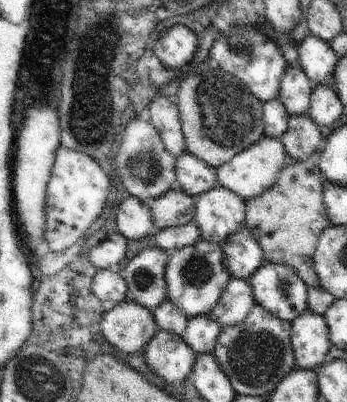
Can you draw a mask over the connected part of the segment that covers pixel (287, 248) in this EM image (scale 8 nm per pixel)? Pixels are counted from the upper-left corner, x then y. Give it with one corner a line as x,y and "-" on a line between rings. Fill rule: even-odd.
319,154
305,161
287,161
281,176
269,190
246,201
244,218
244,224
263,249
265,262
293,267
308,287
321,286
313,255
320,234
331,225
323,194
326,178
318,162

